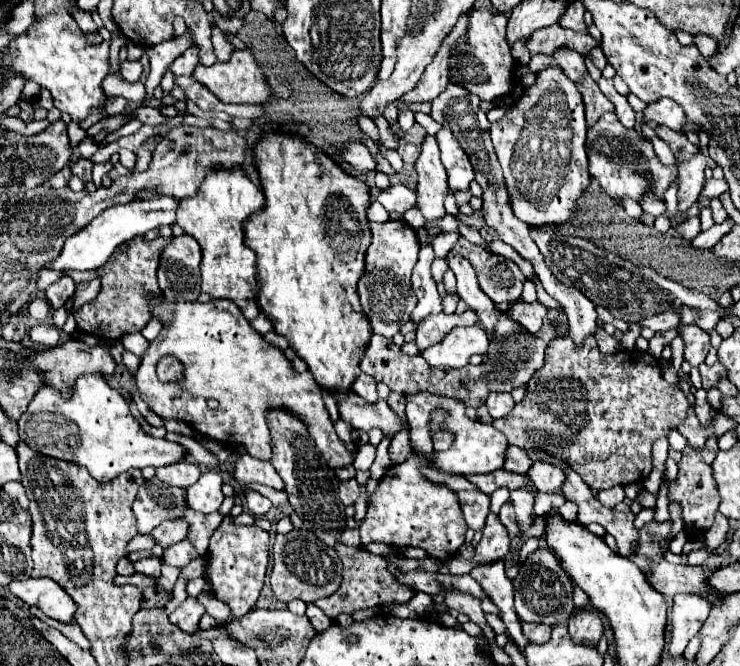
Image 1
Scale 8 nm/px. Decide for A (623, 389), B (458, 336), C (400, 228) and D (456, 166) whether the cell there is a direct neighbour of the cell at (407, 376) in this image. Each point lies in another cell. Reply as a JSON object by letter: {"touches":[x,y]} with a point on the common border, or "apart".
{"A":{"touches":[541,365]},"B":{"touches":[441,366]},"C":{"touches":[382,335]},"D":"apart"}

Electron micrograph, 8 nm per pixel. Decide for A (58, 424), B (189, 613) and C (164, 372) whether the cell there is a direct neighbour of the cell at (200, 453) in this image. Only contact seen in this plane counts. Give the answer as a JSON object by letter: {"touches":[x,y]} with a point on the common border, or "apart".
{"A":{"touches":[175,443]},"B":"apart","C":"apart"}

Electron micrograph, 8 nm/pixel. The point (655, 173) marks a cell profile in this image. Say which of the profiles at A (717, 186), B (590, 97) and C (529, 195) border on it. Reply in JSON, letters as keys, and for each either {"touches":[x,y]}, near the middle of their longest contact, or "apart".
{"A":"apart","B":{"touches":[600,117]},"C":{"touches":[586,153]}}

